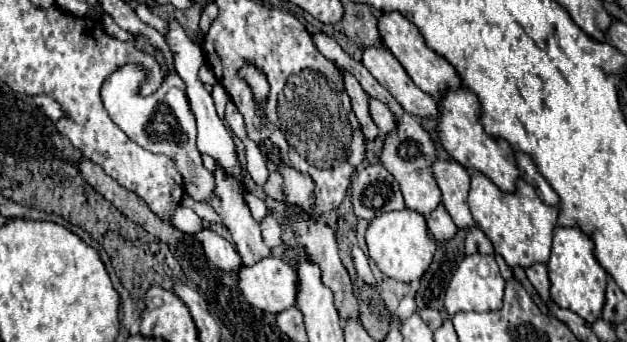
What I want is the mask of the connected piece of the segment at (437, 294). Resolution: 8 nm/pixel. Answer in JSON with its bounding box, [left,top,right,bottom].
[415,229,467,311]

